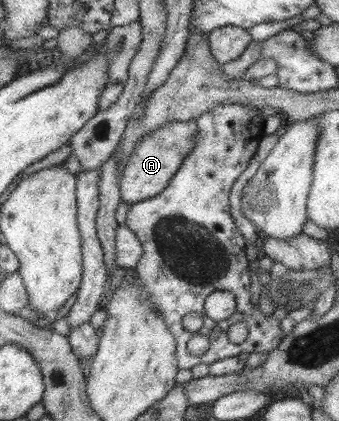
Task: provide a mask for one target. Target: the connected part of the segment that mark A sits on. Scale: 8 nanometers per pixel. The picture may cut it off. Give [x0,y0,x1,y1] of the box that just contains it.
[118,120,196,204]

